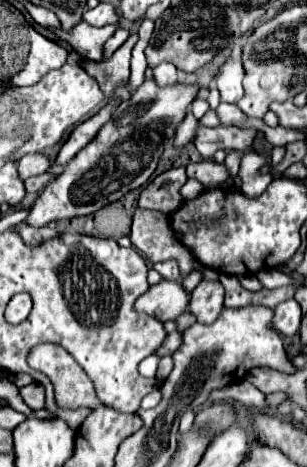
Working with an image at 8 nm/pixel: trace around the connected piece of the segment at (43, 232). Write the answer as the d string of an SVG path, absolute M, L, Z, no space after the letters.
M25 223L17 225L17 231L21 233L23 241L27 247L39 247L43 241L49 241L53 237L57 237L57 227L55 225L49 225L49 227L41 227L41 229L35 229L35 227L29 227Z

